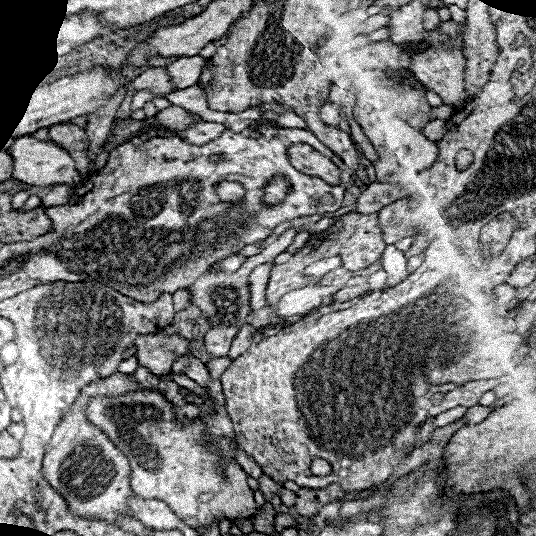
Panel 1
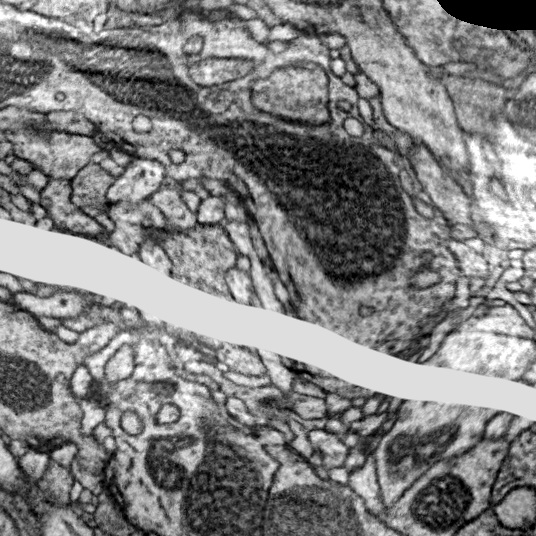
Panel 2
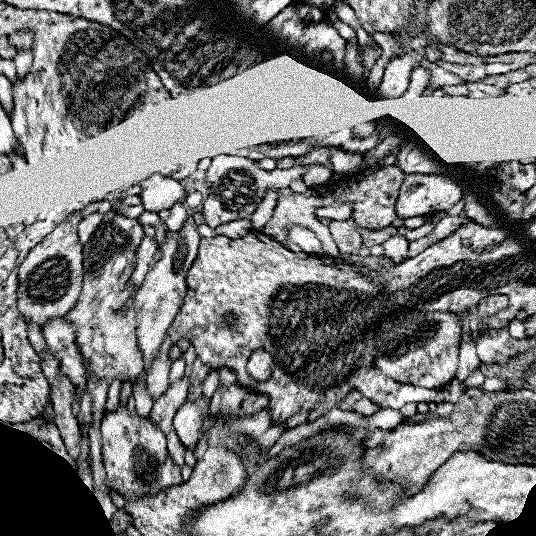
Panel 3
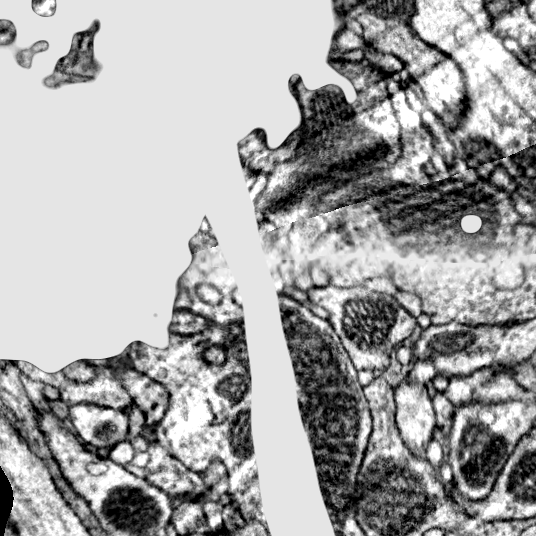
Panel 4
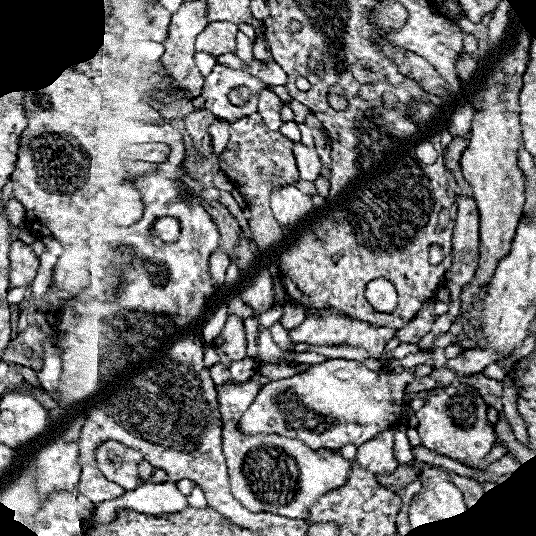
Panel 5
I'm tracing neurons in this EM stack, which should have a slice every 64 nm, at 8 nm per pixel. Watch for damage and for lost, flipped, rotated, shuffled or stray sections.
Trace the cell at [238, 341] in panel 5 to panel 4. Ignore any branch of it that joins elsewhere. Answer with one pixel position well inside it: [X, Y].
[416, 418]

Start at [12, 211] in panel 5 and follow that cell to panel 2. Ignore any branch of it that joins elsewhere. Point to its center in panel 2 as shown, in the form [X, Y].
[18, 447]

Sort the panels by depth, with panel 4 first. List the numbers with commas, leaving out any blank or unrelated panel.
4, 3, 1, 2, 5

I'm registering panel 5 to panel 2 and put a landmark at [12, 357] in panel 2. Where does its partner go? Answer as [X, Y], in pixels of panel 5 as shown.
[79, 144]

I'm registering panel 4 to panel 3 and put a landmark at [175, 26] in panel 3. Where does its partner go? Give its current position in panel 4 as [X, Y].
[324, 468]

